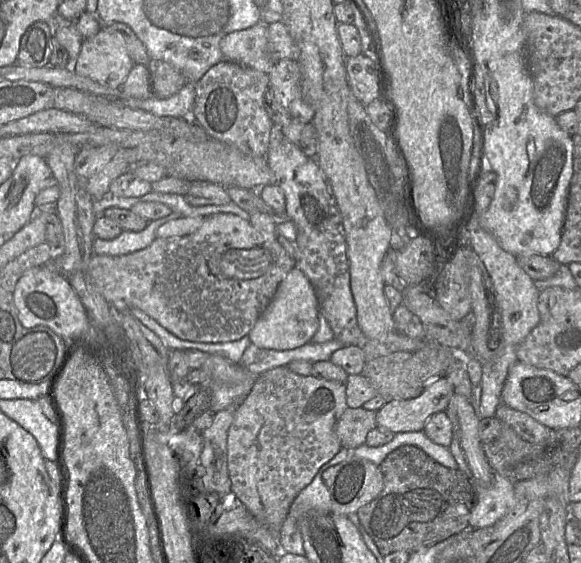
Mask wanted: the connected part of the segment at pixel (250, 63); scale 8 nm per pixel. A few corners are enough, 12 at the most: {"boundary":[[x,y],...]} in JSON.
{"boundary":[[267,25],[225,36],[220,49],[225,61],[268,75]]}

